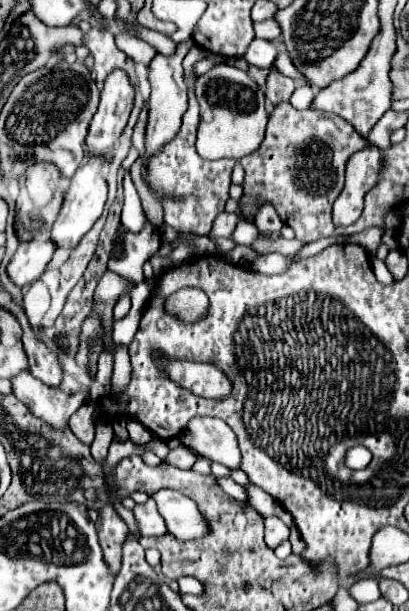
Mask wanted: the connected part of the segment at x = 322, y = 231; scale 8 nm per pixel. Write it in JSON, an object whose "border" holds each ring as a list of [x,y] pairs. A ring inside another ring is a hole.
{"border":[[[281,103],[281,107],[275,107],[271,111],[267,133],[261,147],[253,155],[247,155],[239,161],[245,169],[245,181],[243,181],[245,195],[261,197],[261,203],[245,205],[241,217],[253,219],[263,203],[271,203],[277,209],[283,223],[295,229],[295,237],[299,241],[309,243],[321,237],[331,237],[335,227],[331,219],[331,209],[333,209],[333,201],[339,197],[345,185],[345,165],[353,153],[365,149],[368,145],[368,142],[339,115],[331,115],[323,111],[297,111],[289,103]]]}

